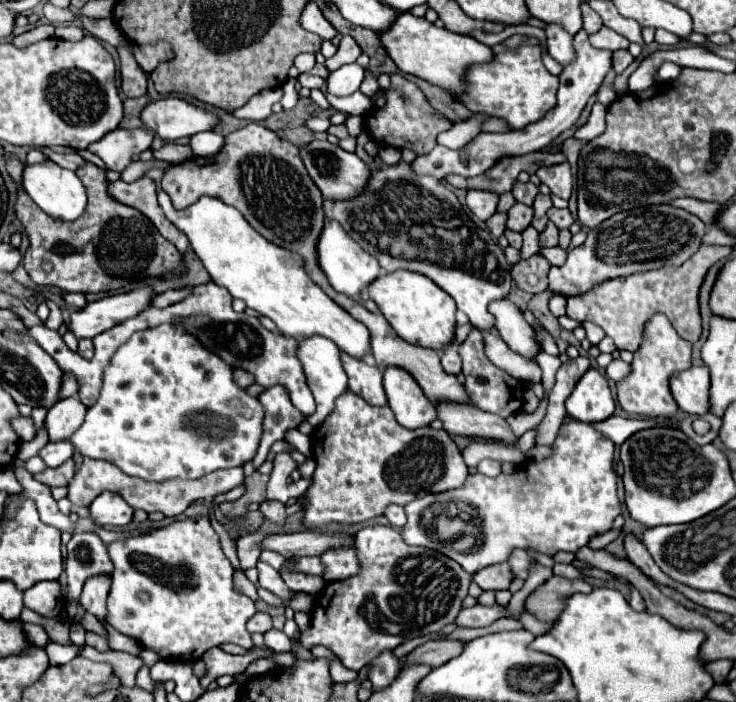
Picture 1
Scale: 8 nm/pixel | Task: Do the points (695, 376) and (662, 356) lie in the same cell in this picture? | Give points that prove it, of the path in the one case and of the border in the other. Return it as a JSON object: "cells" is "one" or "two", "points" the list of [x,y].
{"cells":"two","points":[[679,409],[678,404],[676,403],[676,401],[674,401],[672,392],[670,391],[669,380],[675,372],[689,369],[692,366]]}

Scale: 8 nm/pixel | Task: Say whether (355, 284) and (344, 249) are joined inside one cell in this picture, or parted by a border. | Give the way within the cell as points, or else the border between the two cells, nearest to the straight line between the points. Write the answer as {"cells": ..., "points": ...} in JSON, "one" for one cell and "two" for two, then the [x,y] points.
{"cells":"one","points":[[338,265]]}

